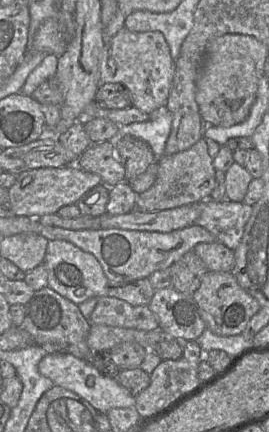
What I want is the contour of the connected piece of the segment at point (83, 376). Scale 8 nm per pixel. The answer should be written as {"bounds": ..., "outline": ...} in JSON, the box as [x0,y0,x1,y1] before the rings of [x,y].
{"bounds":[38,353,135,413],"outline":[[[49,353],[38,364],[39,373],[57,386],[63,387],[85,399],[100,413],[113,408],[135,406],[135,397],[114,378],[102,375],[90,362],[66,353]]]}

